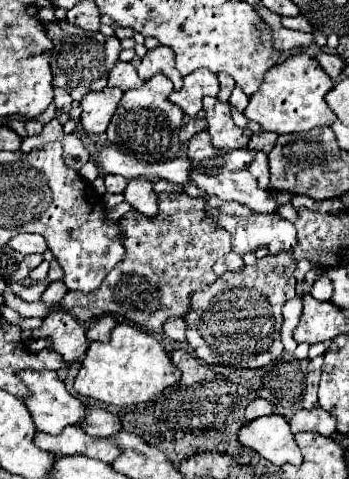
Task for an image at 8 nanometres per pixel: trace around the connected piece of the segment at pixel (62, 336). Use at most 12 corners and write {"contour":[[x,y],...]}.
{"contour":[[52,310],[34,336],[52,340],[66,362],[82,360],[90,346],[84,326]]}

